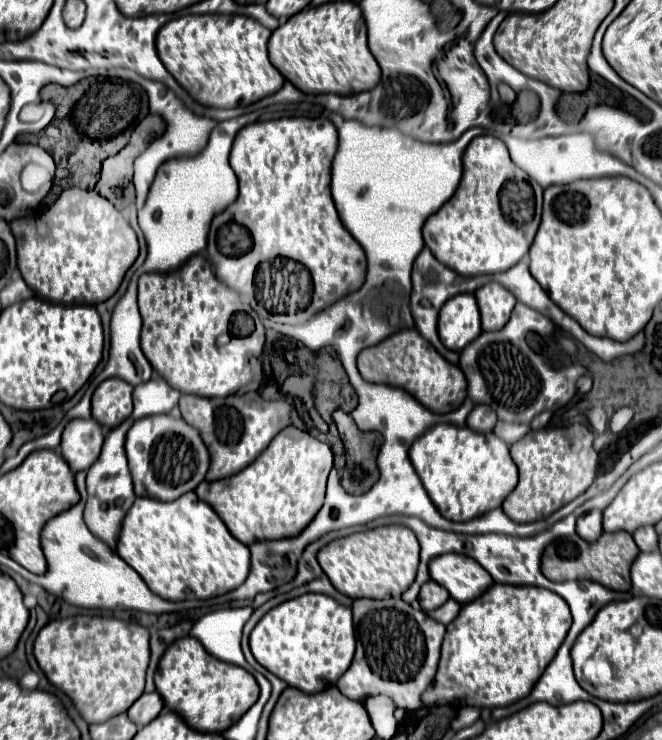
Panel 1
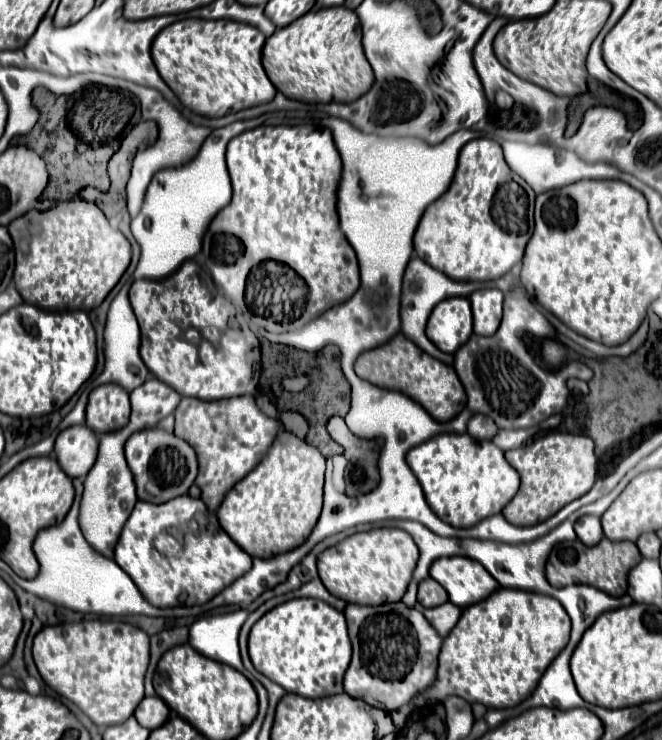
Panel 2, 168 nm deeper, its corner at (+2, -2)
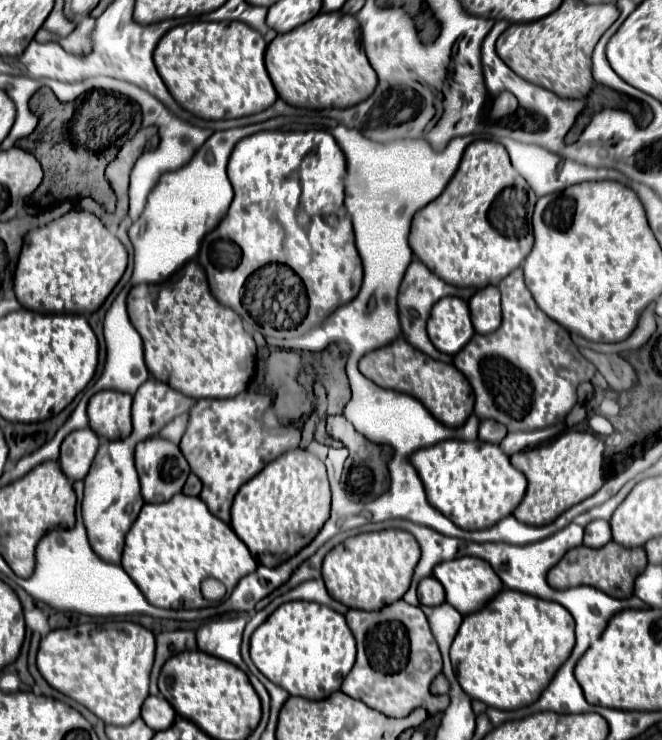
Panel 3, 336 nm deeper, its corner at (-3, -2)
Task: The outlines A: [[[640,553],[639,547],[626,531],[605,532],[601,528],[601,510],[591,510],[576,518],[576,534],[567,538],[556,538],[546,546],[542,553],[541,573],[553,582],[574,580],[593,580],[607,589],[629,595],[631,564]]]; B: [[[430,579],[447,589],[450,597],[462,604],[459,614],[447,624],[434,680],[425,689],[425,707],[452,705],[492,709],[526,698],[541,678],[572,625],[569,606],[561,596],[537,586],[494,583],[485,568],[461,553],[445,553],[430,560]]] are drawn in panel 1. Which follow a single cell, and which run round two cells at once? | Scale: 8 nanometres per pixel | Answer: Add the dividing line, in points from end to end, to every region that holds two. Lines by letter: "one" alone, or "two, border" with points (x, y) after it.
A: two, border (604, 531), (591, 542), (576, 534)
B: two, border (493, 582), (476, 598), (462, 605)

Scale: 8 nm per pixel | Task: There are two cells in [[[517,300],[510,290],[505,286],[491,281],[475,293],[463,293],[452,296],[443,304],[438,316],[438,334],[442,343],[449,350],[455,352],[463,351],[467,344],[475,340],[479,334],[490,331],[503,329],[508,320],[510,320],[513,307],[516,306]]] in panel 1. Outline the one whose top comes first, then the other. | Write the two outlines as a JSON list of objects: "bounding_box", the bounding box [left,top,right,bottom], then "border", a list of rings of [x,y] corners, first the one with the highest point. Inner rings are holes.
[{"bounding_box":[474,281,517,331],"border":[[[491,281],[474,293],[481,315],[482,331],[498,331],[510,320],[517,300],[505,286]]]},{"bounding_box":[438,293,482,353],"border":[[[474,293],[452,296],[443,304],[438,316],[438,334],[445,347],[459,353],[482,334],[481,315]]]}]

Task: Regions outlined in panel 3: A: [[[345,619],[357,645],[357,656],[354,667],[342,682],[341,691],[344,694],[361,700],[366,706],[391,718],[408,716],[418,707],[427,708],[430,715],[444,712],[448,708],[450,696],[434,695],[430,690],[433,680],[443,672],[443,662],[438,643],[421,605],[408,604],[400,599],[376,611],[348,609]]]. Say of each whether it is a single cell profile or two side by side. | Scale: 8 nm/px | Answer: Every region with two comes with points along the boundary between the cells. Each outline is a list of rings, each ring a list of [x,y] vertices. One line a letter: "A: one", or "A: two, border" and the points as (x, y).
A: one

